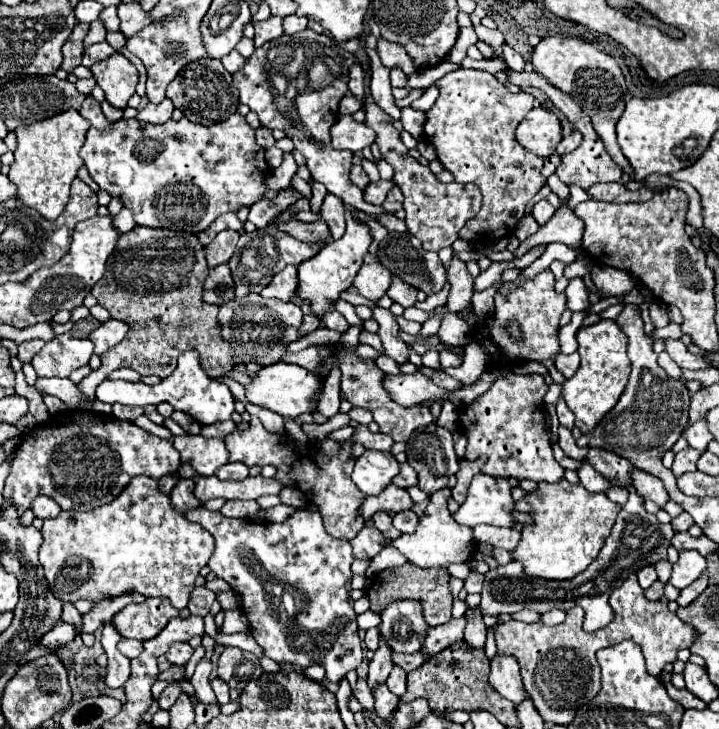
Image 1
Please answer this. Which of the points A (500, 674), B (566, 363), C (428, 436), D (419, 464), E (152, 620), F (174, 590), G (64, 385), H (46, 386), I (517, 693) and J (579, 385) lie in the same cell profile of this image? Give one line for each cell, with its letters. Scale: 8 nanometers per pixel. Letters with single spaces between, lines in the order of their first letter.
A I
B
C D
E
F
G H
J

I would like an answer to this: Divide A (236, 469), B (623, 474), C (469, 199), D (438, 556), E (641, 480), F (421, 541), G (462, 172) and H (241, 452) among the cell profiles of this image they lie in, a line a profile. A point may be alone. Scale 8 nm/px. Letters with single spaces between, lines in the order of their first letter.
A
B
C
D F
E
G
H

